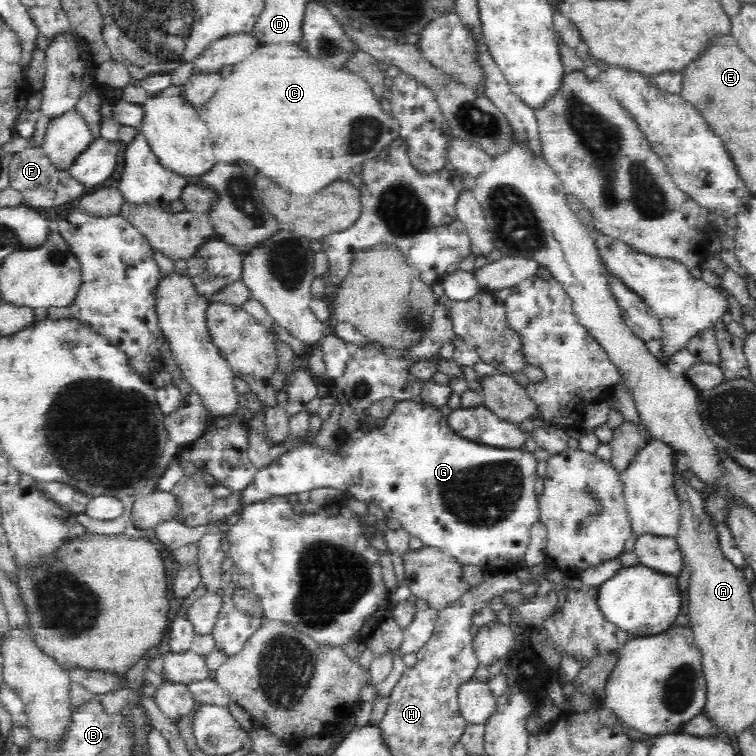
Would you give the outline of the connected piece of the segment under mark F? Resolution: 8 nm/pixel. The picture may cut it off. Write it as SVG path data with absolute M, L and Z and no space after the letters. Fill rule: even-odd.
M28 146L21 152L12 154L9 175L9 186L19 190L23 194L24 204L36 210L50 208L50 206L54 206L54 208L64 206L66 209L69 205L77 203L78 200L74 200L74 198L80 198L84 194L84 185L74 180L68 171L58 170L52 166L52 161L42 146Z

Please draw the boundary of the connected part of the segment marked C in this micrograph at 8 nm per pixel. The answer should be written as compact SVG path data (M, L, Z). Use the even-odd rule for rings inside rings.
M266 45L265 47L258 47L254 52L248 54L244 60L233 65L231 74L223 78L222 86L218 87L218 92L215 92L208 104L206 104L206 114L202 118L209 128L217 162L228 164L228 162L236 160L246 160L252 168L260 168L264 176L272 178L282 190L286 190L290 194L288 206L286 206L286 212L284 213L288 214L290 212L293 215L296 214L296 202L300 202L300 198L312 198L312 193L330 186L344 172L349 173L354 166L362 165L367 160L376 158L391 142L394 142L399 137L400 130L398 119L390 113L388 106L377 98L375 91L372 90L370 83L362 74L356 74L355 71L348 69L346 66L322 66L322 60L318 60L314 56L306 49L300 49L298 45ZM304 56L310 56L312 60L316 60L316 64L314 66L306 66L304 64Z

